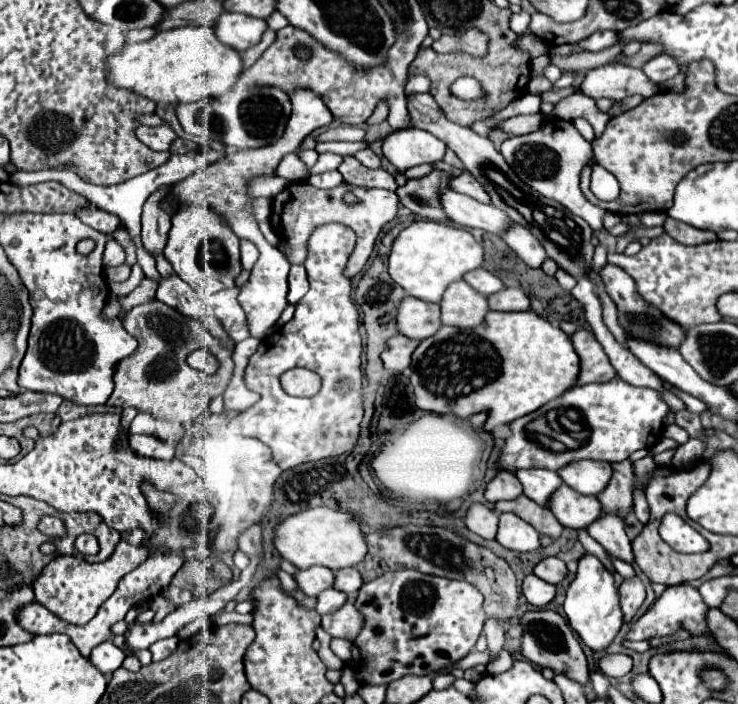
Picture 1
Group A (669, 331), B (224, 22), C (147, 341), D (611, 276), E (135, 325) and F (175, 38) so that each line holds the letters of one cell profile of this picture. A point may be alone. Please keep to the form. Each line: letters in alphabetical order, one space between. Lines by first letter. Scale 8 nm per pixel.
A D
B
C E
F

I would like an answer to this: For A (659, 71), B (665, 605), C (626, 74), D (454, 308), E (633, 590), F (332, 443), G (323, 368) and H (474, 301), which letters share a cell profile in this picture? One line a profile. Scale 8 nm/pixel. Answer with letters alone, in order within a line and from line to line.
A
B
C
D H
E
F G

